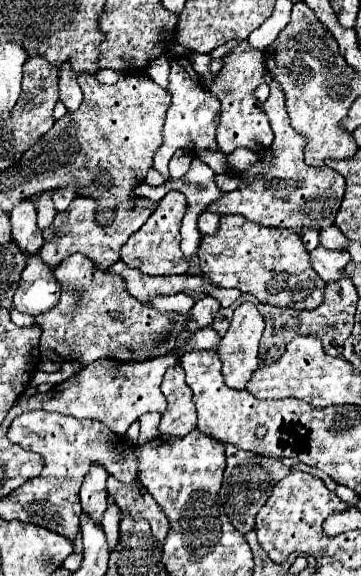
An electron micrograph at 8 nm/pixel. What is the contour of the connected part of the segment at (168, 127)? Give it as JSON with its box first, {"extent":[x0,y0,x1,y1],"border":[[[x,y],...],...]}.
{"extent":[154,56,220,180],"border":[[[182,56],[172,60],[170,64],[170,78],[168,78],[168,92],[172,96],[172,104],[166,112],[166,122],[164,122],[164,144],[158,148],[158,152],[154,154],[154,168],[164,176],[164,180],[170,180],[168,174],[168,162],[172,158],[172,154],[176,150],[188,150],[188,152],[200,152],[200,150],[210,150],[216,152],[218,144],[216,144],[216,124],[218,124],[218,116],[220,116],[220,102],[218,98],[214,98],[208,90],[204,90],[200,86],[200,80],[192,68],[192,62]]]}

